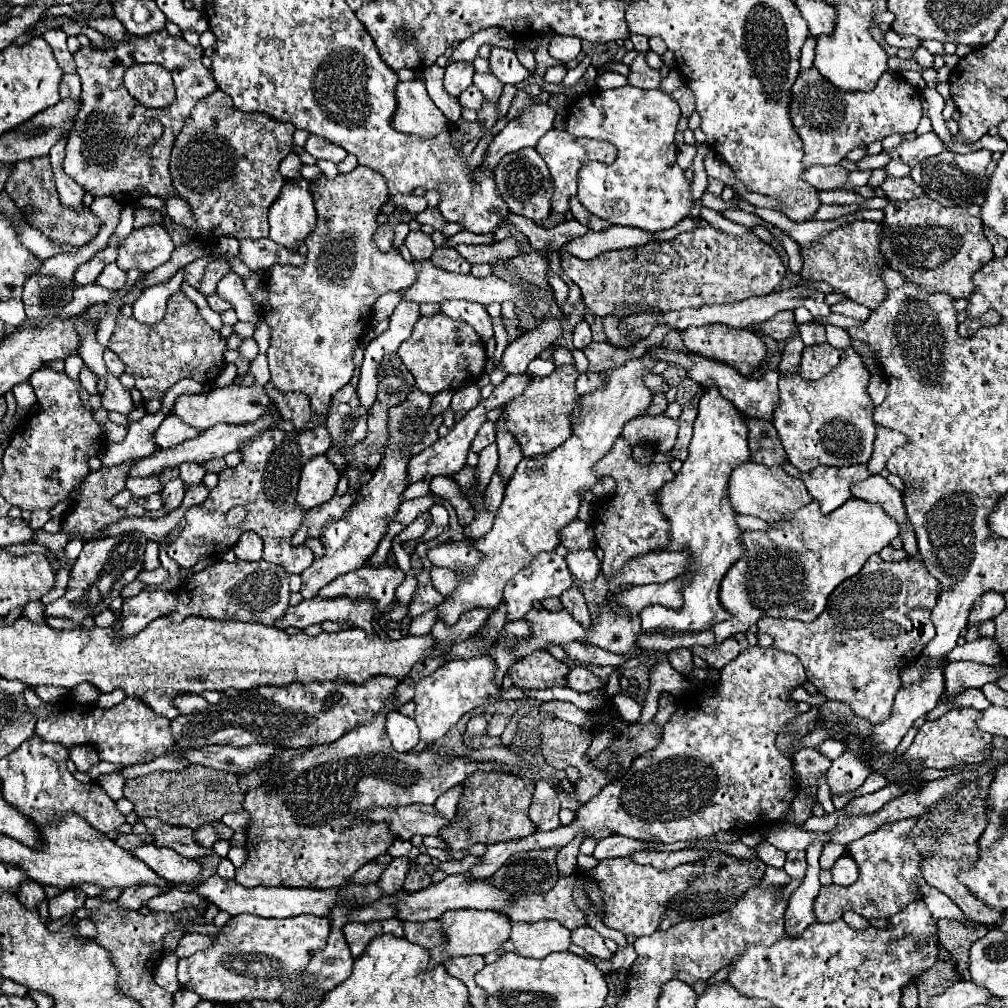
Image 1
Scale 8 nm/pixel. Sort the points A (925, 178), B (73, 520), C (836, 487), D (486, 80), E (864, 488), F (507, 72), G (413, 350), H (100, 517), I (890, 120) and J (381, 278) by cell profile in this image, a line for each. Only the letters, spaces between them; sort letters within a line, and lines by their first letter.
A
B H
C
D
E
F
G
I
J

